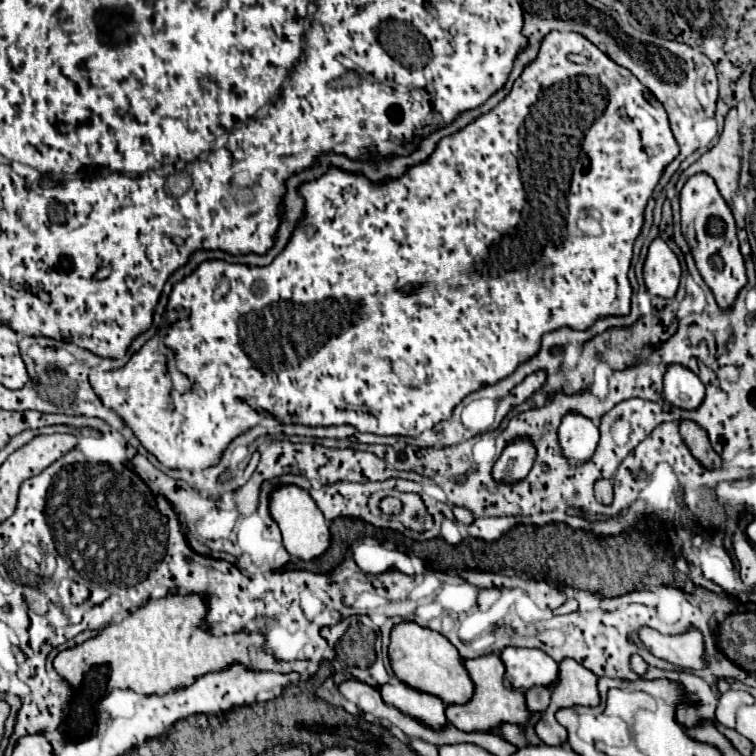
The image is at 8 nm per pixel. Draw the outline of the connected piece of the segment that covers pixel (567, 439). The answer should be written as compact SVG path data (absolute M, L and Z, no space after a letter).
M574 410L562 418L562 424L558 428L562 454L566 458L574 458L580 464L590 460L590 456L596 450L598 438L600 438L600 432L596 422Z

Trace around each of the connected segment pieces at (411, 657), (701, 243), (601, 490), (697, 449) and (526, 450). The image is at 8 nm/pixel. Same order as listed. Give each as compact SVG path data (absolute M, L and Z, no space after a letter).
M400 622L390 632L388 654L390 666L402 682L438 696L444 704L466 704L474 694L474 684L462 666L458 650L440 632L424 628L416 622Z
M694 174L686 180L680 192L680 212L682 212L682 234L692 250L692 256L704 282L714 292L720 308L730 308L740 288L746 284L746 270L744 258L738 248L734 216L708 174Z
M598 480L594 484L594 492L596 492L596 500L602 504L610 504L612 502L612 484L608 480Z
M682 420L680 422L680 434L686 442L686 446L690 448L690 452L706 466L706 468L720 468L720 458L718 454L712 450L708 434L702 426L698 426L692 420Z
M528 436L514 438L512 442L506 444L500 458L496 460L492 476L494 480L516 482L518 478L524 478L530 472L534 460L536 460L534 442Z

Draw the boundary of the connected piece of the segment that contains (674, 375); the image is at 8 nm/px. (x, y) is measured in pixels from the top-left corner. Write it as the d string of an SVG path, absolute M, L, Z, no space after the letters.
M668 364L664 372L664 398L686 410L698 408L704 398L704 384L690 368Z

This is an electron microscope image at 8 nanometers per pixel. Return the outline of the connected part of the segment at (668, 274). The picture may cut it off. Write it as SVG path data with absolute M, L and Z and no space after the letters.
M658 236L648 248L644 262L644 284L652 296L674 298L680 284L680 262L668 244Z

